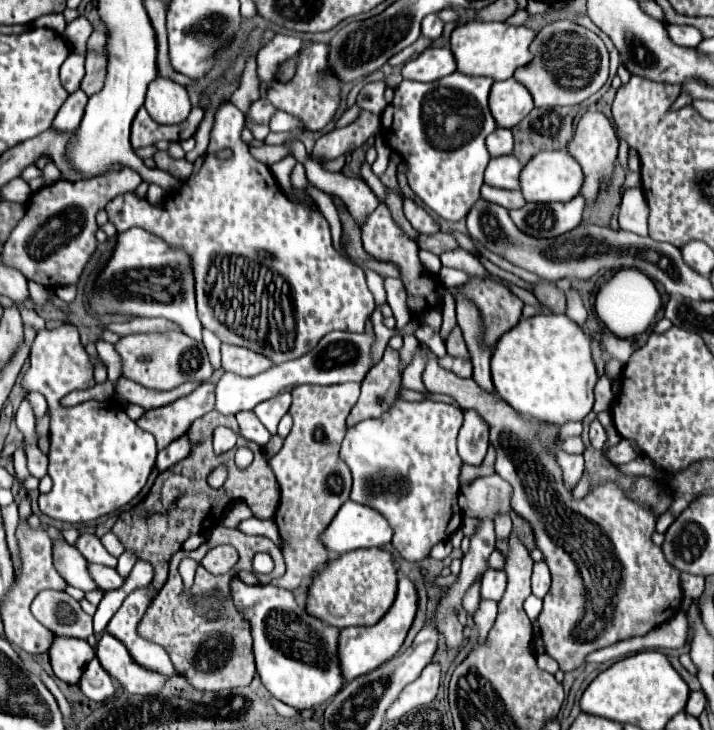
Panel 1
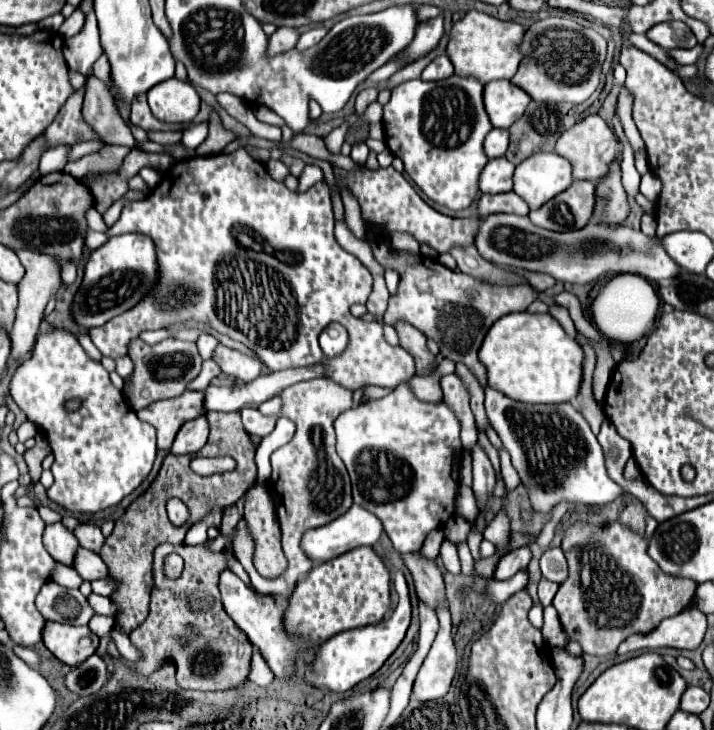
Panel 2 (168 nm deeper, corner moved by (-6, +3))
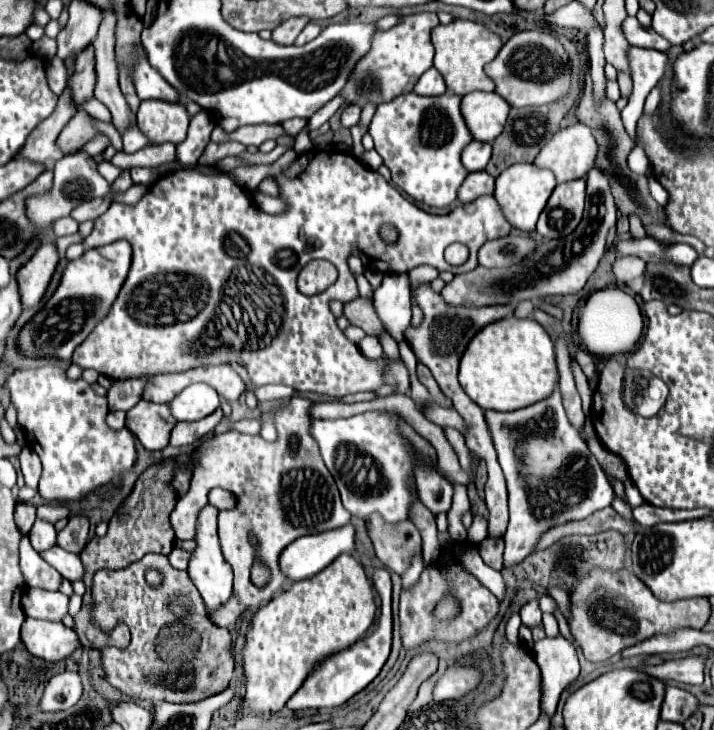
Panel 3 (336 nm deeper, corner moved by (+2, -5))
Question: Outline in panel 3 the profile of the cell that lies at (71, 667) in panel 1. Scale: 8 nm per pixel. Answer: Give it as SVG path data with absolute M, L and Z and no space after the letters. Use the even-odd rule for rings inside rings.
M26 619L22 625L22 643L26 649L44 661L62 661L80 649L78 635L62 623Z

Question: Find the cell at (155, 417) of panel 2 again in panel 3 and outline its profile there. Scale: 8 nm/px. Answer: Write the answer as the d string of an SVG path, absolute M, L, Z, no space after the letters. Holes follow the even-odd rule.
M140 401L126 415L126 427L148 451L164 449L176 423L178 421L170 413L168 405L158 405L152 401Z

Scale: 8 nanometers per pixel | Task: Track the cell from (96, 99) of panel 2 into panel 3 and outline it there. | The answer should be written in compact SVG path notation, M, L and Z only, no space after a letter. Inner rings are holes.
M78 109L76 115L68 121L68 125L60 133L60 149L64 153L78 151L80 145L94 139L96 135L98 135L98 129L94 127L94 117L84 109Z

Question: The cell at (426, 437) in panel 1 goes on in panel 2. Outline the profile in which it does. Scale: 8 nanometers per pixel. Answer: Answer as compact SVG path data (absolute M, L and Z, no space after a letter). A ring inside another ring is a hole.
M408 383L382 399L360 403L334 421L336 451L344 461L356 505L374 513L398 553L418 551L432 529L454 515L460 469L460 421L446 407L414 397Z

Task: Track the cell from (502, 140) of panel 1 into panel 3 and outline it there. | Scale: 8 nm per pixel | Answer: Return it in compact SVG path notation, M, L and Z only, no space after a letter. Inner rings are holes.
M472 141L462 153L462 161L468 171L486 169L490 157L492 157L492 143L482 143L482 141Z

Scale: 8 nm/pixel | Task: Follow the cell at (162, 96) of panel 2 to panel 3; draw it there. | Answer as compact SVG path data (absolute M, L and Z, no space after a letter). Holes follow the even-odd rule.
M148 99L138 109L138 127L156 145L184 141L188 123L190 115L182 103Z

